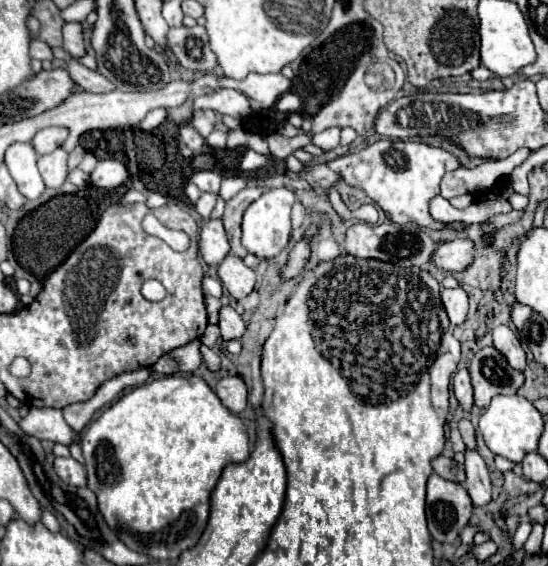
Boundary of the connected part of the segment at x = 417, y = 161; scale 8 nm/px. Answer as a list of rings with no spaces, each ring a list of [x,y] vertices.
[[[379,140],[359,152],[329,160],[327,166],[343,176],[343,180],[355,188],[361,188],[367,192],[367,196],[387,214],[387,218],[395,224],[407,224],[415,222],[423,228],[433,230],[465,230],[465,222],[437,222],[429,214],[429,200],[433,200],[439,194],[439,182],[443,174],[451,170],[459,170],[461,162],[443,148],[423,144],[423,142],[401,142],[401,140]]]

